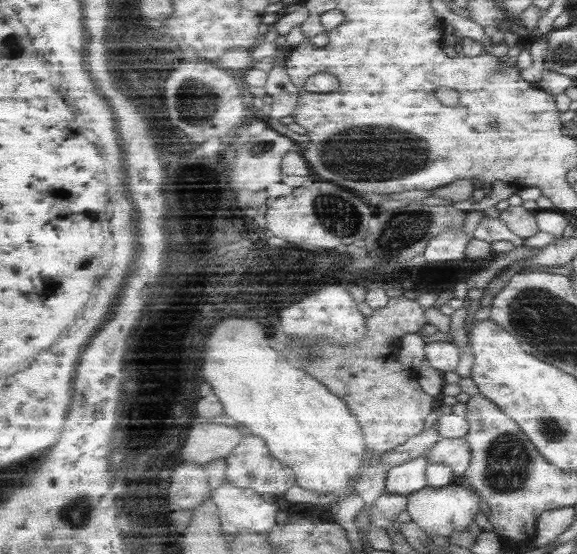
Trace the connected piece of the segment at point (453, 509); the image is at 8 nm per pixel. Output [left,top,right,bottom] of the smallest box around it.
[407,484,483,538]

